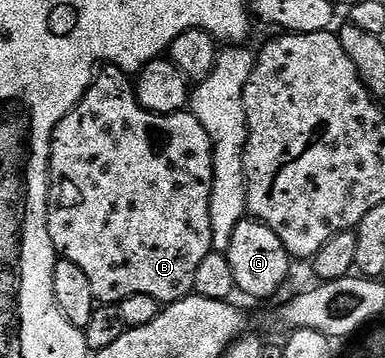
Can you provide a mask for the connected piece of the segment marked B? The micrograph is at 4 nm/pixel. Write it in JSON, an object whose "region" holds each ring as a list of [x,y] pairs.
{"region":[[[110,63],[97,70],[90,82],[88,91],[80,99],[80,103],[54,129],[54,138],[50,140],[50,198],[46,204],[48,219],[48,235],[52,235],[55,254],[61,260],[76,263],[80,271],[92,283],[92,295],[95,302],[104,305],[117,305],[128,299],[128,295],[152,295],[160,303],[181,301],[183,297],[194,293],[196,271],[204,255],[212,252],[212,215],[210,200],[212,199],[212,179],[214,178],[214,145],[210,142],[208,131],[189,111],[160,115],[140,107],[138,97],[134,93],[131,78],[125,69]]]}

